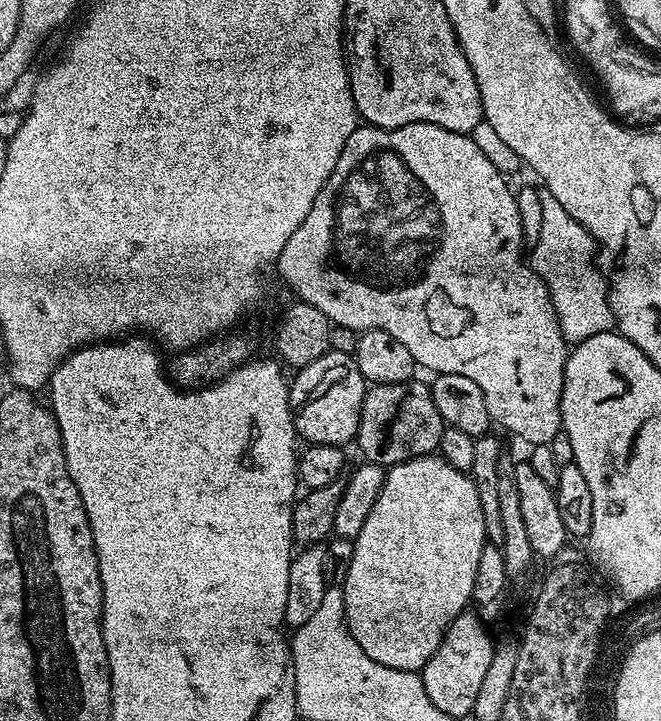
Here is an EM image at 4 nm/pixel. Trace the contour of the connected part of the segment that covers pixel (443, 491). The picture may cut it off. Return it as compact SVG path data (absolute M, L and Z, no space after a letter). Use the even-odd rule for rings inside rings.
M439 454L419 456L387 469L384 474L384 485L378 494L378 502L374 502L362 530L354 537L354 558L350 558L350 570L346 574L346 582L342 585L344 618L348 621L348 629L354 642L358 642L358 646L362 646L364 653L370 658L374 658L374 662L378 662L382 666L390 666L394 670L420 672L438 650L438 646L454 618L469 607L474 590L474 574L478 574L478 557L482 554L485 543L484 508L481 504L479 490L469 473L459 472L457 468L447 464L444 457Z

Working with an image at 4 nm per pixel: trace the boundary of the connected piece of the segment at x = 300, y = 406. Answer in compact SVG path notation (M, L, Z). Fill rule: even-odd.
M330 350L318 362L310 362L310 366L299 369L293 376L296 377L291 377L288 401L297 437L308 444L351 445L356 439L366 391L366 381L355 359Z

